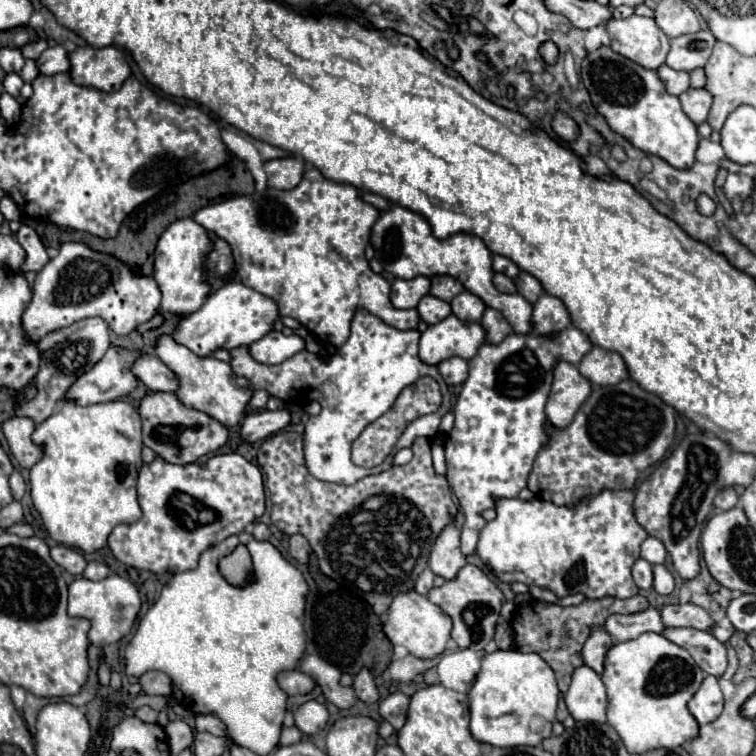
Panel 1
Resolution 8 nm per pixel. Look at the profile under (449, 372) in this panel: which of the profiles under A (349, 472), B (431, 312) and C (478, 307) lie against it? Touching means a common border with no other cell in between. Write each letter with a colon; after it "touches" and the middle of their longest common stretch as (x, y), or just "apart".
A: touches (442, 378)
B: apart
C: apart

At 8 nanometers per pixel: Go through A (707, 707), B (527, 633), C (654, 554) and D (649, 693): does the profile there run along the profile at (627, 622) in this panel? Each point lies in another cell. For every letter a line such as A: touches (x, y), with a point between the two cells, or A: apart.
A: apart
B: touches (624, 613)
C: apart
D: touches (638, 636)

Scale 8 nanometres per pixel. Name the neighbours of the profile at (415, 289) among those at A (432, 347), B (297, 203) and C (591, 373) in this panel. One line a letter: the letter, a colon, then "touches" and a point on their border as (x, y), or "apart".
A: apart
B: touches (394, 305)
C: apart

